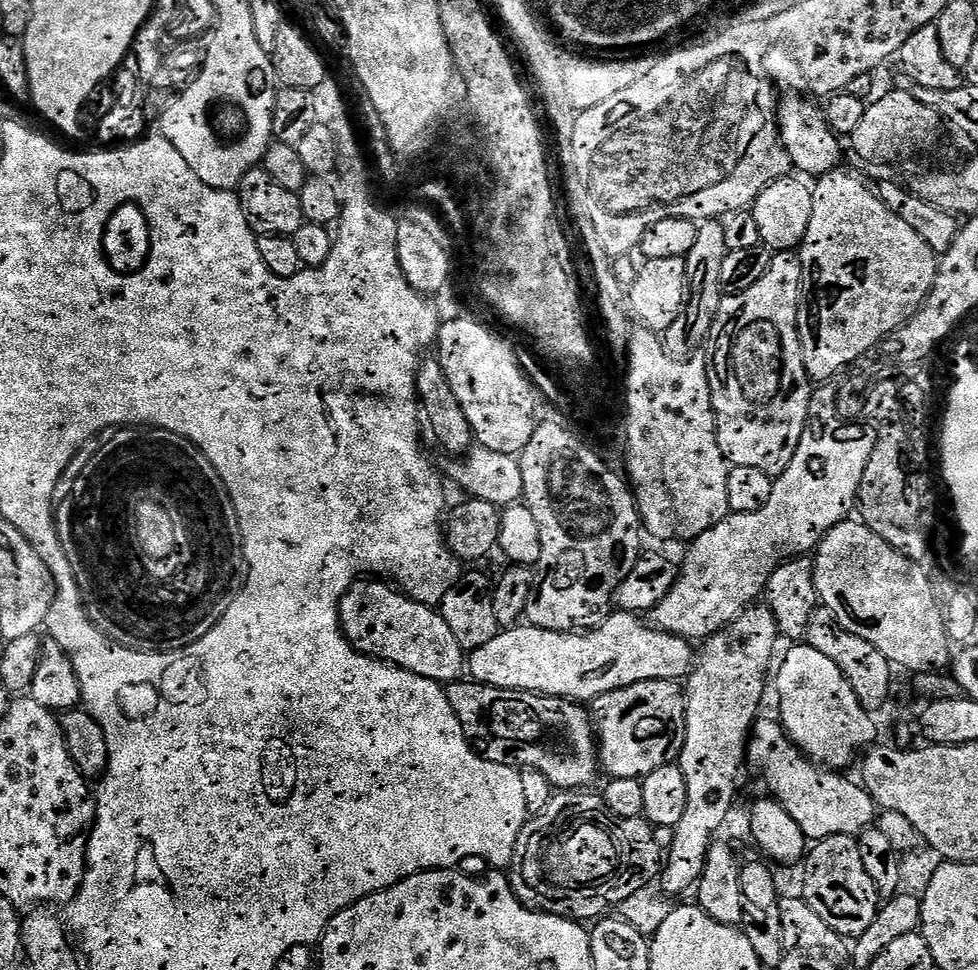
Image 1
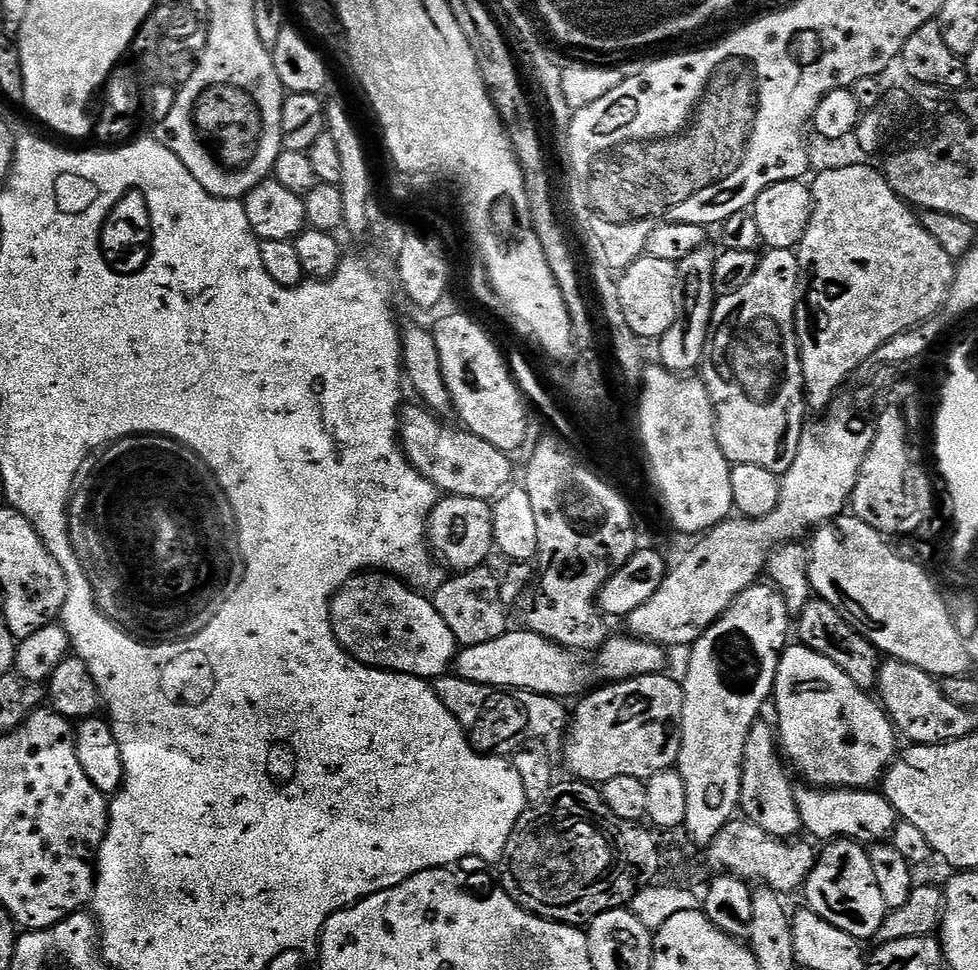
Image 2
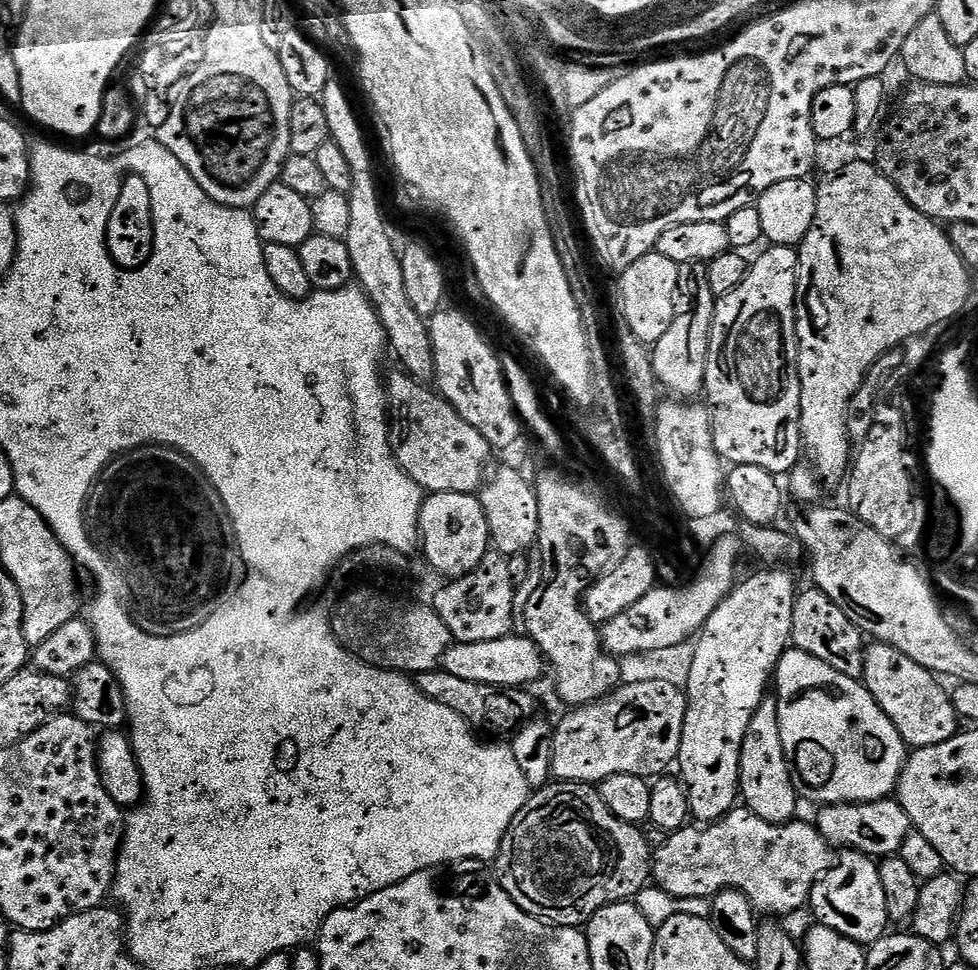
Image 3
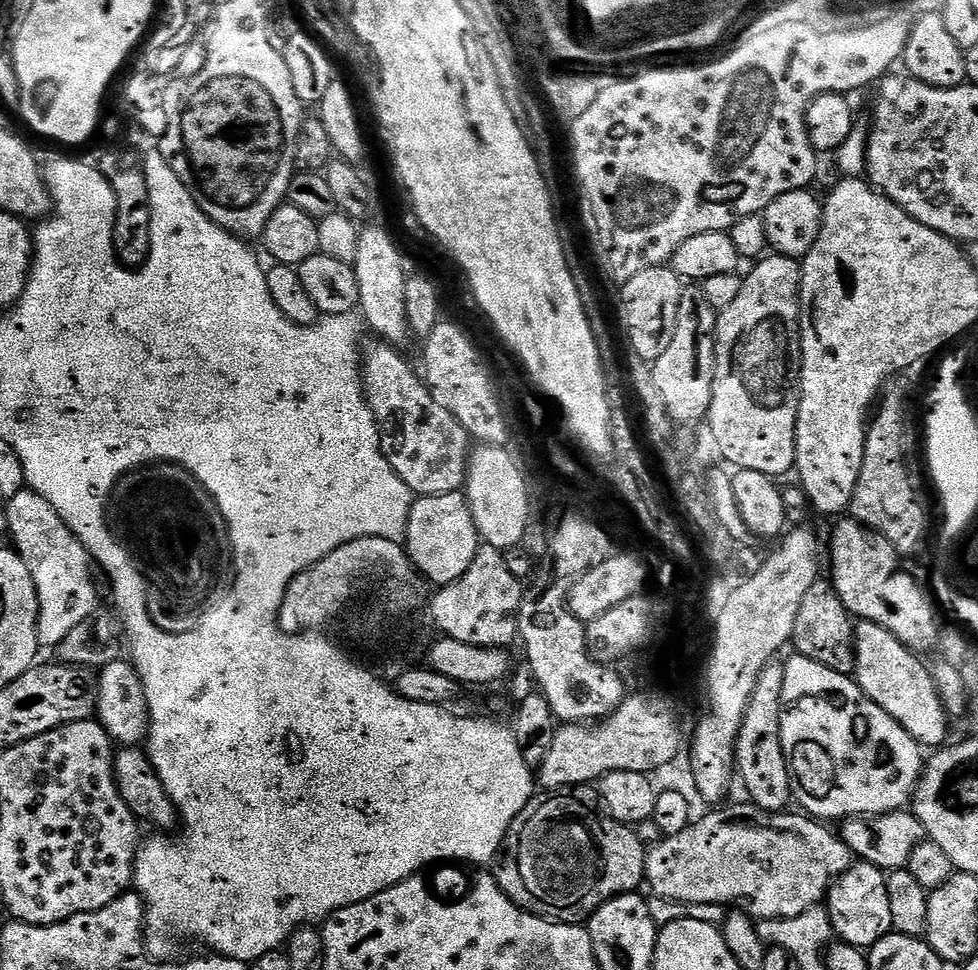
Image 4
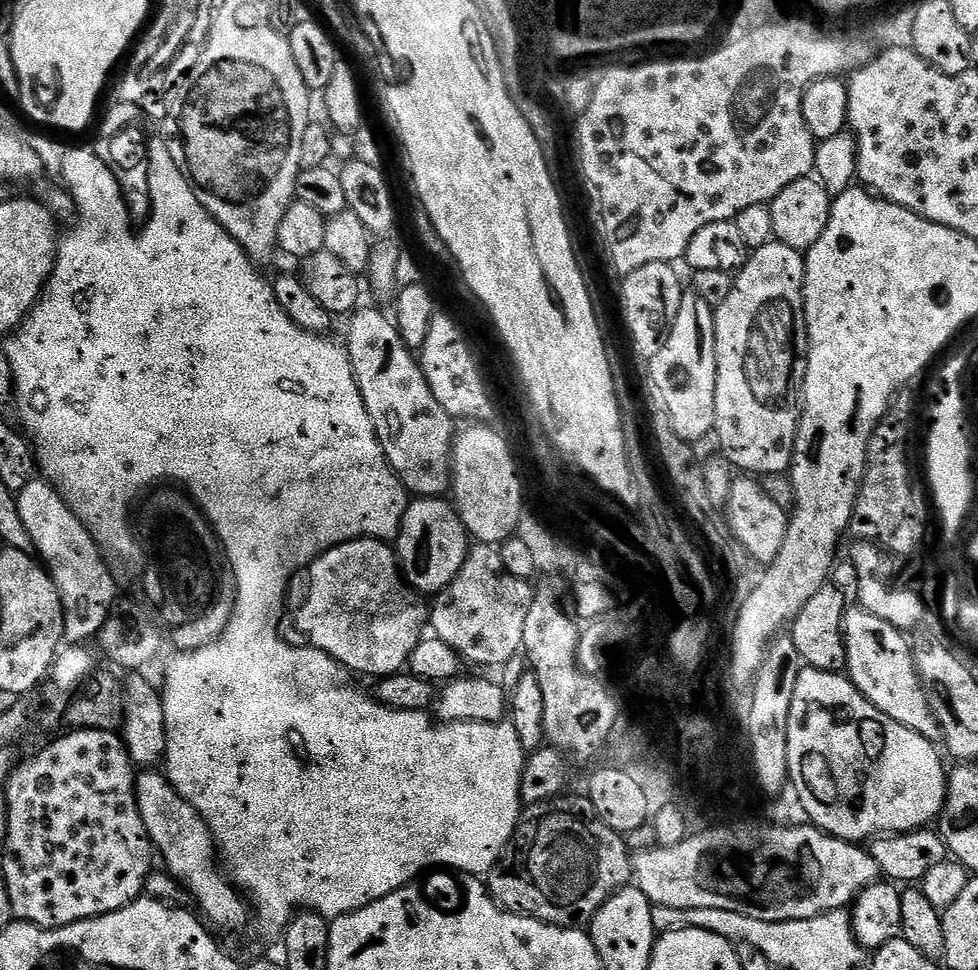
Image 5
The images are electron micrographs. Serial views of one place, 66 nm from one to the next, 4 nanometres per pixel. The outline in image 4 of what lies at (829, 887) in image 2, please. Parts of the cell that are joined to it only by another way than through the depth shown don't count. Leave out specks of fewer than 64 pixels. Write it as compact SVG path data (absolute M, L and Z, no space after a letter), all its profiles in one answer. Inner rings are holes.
M855 863L829 888L826 907L831 914L833 933L845 944L867 950L893 931L887 875L873 864Z

